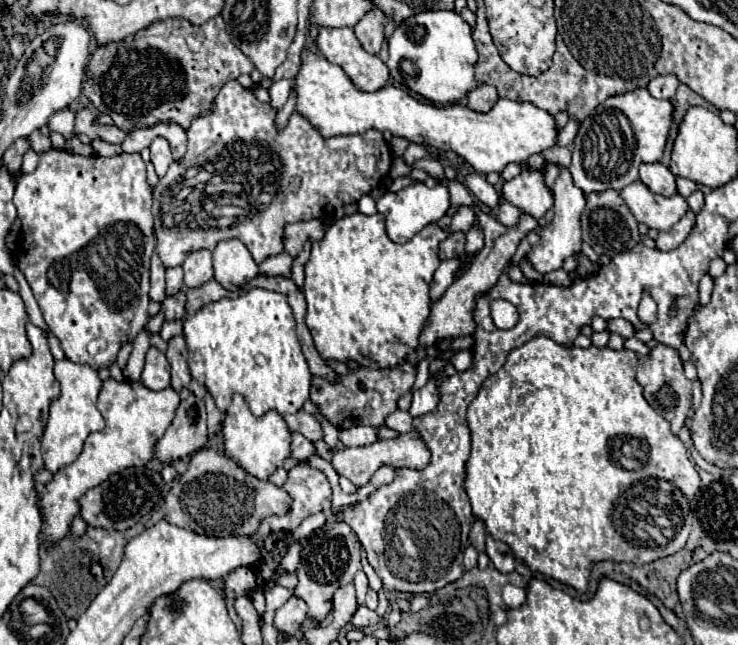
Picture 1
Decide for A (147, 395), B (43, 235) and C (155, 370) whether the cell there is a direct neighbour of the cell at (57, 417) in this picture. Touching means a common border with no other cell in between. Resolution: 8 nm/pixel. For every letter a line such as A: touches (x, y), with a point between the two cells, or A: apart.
A: touches (89, 434)
B: touches (81, 363)
C: apart

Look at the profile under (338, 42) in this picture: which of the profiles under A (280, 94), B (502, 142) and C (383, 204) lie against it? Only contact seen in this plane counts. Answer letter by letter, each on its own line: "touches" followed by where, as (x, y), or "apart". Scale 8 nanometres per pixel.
A: apart
B: touches (344, 72)
C: apart

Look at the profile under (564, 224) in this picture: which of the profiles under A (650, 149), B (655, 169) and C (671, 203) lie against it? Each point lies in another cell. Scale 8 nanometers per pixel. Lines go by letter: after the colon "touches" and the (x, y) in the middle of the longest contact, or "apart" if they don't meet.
A: touches (574, 183)
B: apart
C: apart

